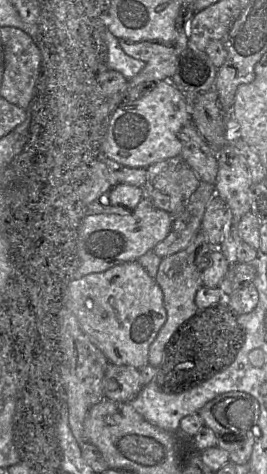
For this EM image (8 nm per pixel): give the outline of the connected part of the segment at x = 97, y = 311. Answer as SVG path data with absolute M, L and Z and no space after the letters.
M138 261L71 280L63 306L74 314L81 330L110 363L137 369L149 364L149 347L167 318L160 286Z

